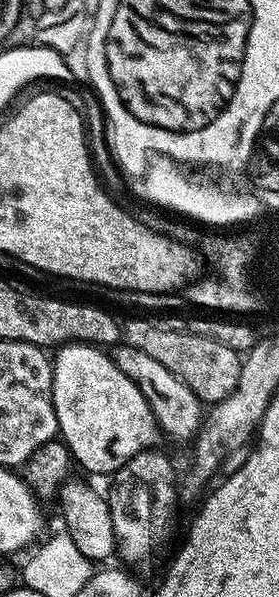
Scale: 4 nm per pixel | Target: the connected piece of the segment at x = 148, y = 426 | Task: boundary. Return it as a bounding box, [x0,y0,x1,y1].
[52,343,162,475]

